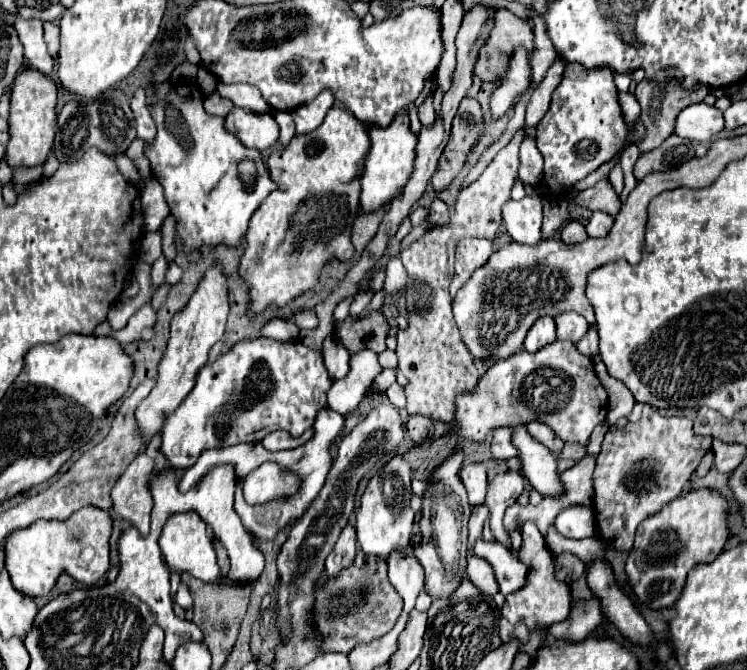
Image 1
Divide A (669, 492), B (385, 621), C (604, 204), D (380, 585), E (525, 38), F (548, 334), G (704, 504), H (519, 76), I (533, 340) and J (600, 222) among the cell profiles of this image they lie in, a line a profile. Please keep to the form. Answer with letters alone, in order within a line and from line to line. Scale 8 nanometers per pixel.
A
B D
C
E
F I
G
H
J

